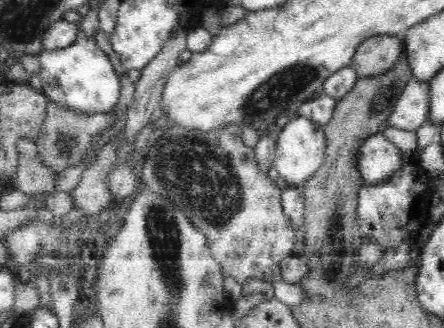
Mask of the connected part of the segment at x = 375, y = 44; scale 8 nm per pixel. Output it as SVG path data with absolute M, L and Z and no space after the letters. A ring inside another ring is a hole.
M377 35L357 47L350 67L357 72L359 79L379 76L395 68L403 53L402 35Z

